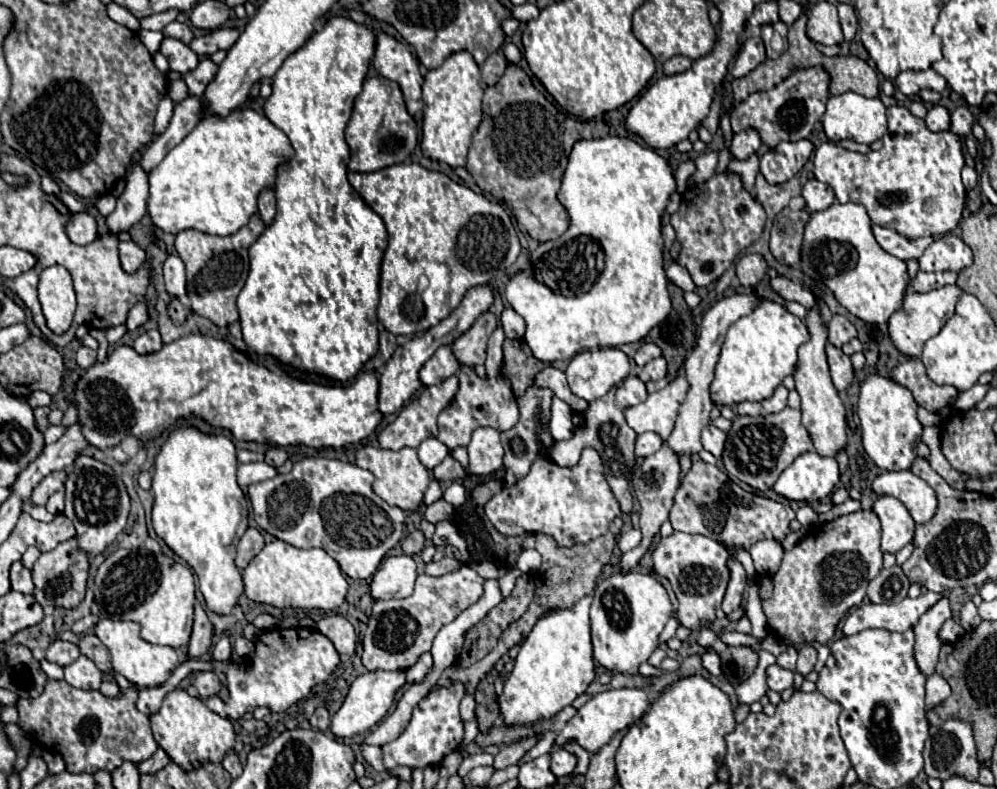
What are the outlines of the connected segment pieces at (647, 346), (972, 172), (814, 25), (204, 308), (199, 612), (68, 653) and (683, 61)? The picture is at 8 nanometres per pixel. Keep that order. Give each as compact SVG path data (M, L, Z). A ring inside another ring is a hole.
M643 343L639 349L637 349L637 353L635 353L635 363L641 367L641 365L645 365L647 361L651 361L651 359L655 359L655 357L659 357L661 355L661 349L655 345L655 343Z
M965 165L961 173L962 182L967 191L973 189L978 183L978 173L975 168Z
M819 1L811 7L807 21L807 37L821 45L839 45L843 41L843 31L835 5Z
M255 213L251 215L245 227L241 227L235 235L229 237L213 237L193 229L181 231L175 237L175 249L187 267L187 295L191 299L191 309L197 315L211 319L219 327L225 327L239 319L235 301L241 287L245 285L247 271L249 271L247 249L263 233L263 229L265 223L259 217L259 213Z
M197 603L195 605L195 623L193 623L193 635L189 641L189 657L199 657L205 655L213 643L213 625L207 619L205 609Z
M61 639L53 641L53 643L47 647L47 651L45 651L45 659L47 659L47 661L53 661L53 663L57 663L57 665L61 665L61 667L73 663L79 655L81 655L81 653L79 653L79 647L77 647L75 643L71 643L71 641L61 641Z
M675 55L671 57L669 61L663 63L663 71L665 75L675 75L675 73L683 73L691 67L691 59L689 57L683 57L683 55Z

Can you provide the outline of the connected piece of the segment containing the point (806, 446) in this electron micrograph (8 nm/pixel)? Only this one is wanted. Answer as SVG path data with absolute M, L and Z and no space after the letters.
M785 407L779 413L765 415L765 417L741 417L733 419L733 427L727 433L725 451L723 451L723 465L729 475L737 477L739 481L751 485L757 491L767 491L775 485L777 477L787 469L795 457L801 453L813 451L811 435L807 433L805 425L801 423L801 411Z

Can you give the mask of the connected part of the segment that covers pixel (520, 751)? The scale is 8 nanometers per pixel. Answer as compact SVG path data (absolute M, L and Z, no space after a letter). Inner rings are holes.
M533 735L533 737L525 737L525 739L521 739L521 741L515 741L515 743L511 743L511 745L501 747L501 751L495 755L493 767L495 767L495 769L503 769L503 767L509 767L509 765L517 765L519 759L521 759L527 751L531 751L531 749L537 745L539 739L541 739L541 735Z

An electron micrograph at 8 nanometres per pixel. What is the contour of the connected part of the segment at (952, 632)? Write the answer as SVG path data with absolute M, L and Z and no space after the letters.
M947 619L945 625L941 627L939 631L939 637L943 643L951 643L951 641L957 641L959 637L963 635L963 627L955 621L955 619Z

